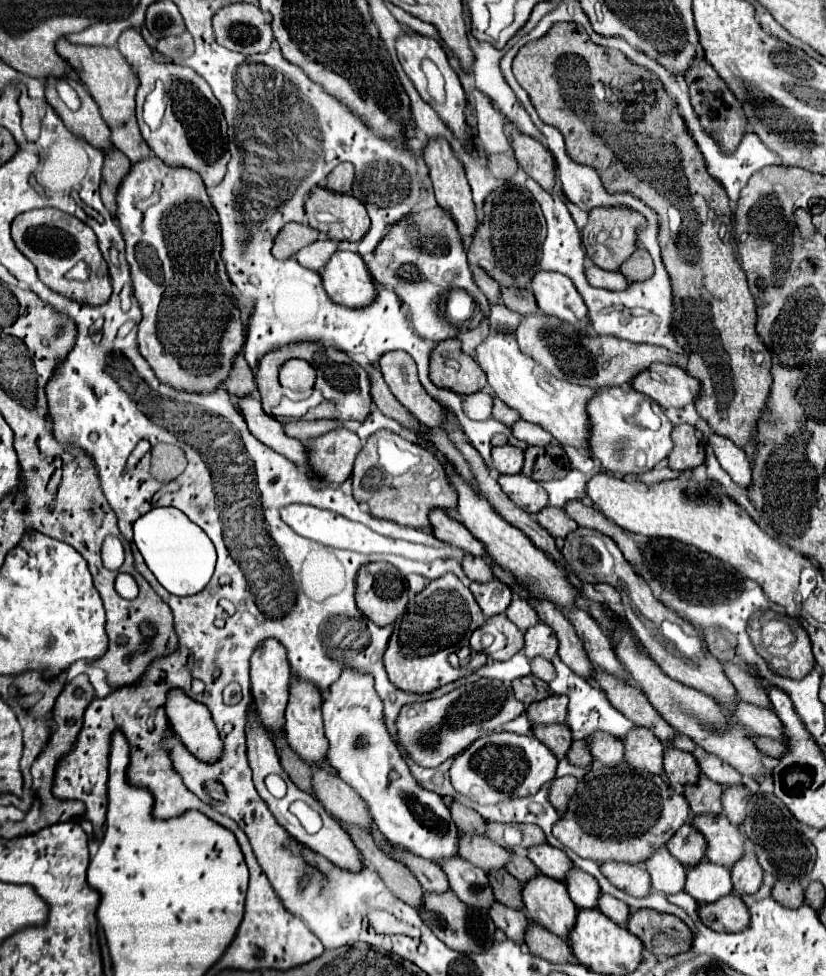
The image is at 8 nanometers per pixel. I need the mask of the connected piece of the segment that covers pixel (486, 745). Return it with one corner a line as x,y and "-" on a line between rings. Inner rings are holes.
502,731
476,739
470,747
466,747
464,753
454,757
448,773
452,787
460,795
480,805
496,805
510,799
522,799
540,791
544,783
554,779
556,765
558,759
544,743
536,741
534,735

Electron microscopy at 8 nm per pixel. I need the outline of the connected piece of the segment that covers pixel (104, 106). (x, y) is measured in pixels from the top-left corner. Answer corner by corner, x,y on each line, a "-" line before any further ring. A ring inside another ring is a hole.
64,37
56,43
56,51
68,59
70,67
78,71
80,81
88,87
90,95
100,107
100,113
104,115
104,121
112,129
112,143
116,149
120,149
132,163
138,163
140,159
152,157
152,149
148,143
142,139
138,121
134,115
134,95
136,95
136,75
126,63
126,59
120,55
116,47
80,47
80,45
70,45

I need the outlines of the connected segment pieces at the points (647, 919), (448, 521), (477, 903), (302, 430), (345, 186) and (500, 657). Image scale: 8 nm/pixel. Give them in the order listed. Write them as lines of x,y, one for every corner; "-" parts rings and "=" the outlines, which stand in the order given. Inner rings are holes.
640,909
632,913
628,921
628,931
640,937
646,951
656,955
658,959
692,951
692,931
676,915
=
432,509
430,513
430,525
432,525
432,533
436,539
448,543
448,545
454,545
454,547
460,547
464,549
466,553
470,555
476,555
476,557
486,557
484,553
484,547
472,537
472,533
452,515
448,515
444,509
=
460,857
444,859
440,863
440,867
448,875
450,889
470,907
488,911
488,907
492,907
492,903
496,903
488,873
484,869
464,861
=
322,419
322,421
294,421
294,423
288,423
284,425
286,433
290,437
296,437
300,441
308,441
308,439
316,439
320,435
326,435
328,431
340,427
340,421
336,419
=
340,163
328,175
326,187
334,189
334,191
340,191
340,193
348,193
352,189
352,183
354,183
354,167
350,163
=
504,613
494,615
472,633
470,647
496,661
508,661
524,647
524,633

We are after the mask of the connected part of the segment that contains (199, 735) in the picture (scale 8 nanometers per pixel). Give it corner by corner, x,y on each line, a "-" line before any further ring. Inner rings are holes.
176,687
166,695
166,715
172,731
198,759
216,761
222,755
222,741
206,705

